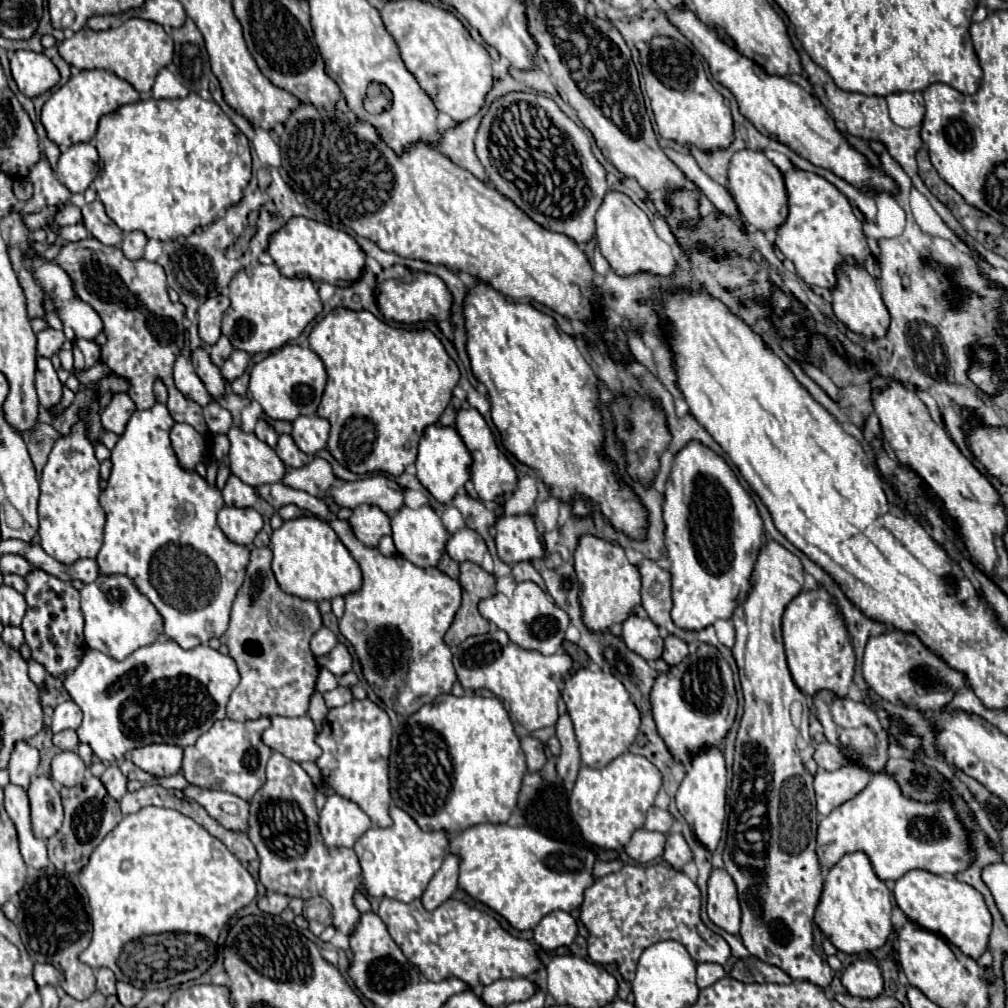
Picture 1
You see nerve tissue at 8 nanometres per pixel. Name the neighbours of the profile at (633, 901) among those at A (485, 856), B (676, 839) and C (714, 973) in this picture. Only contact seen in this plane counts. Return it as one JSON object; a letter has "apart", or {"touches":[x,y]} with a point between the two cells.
{"A":{"touches":[583,893]},"B":{"touches":[671,866]},"C":{"touches":[710,962]}}

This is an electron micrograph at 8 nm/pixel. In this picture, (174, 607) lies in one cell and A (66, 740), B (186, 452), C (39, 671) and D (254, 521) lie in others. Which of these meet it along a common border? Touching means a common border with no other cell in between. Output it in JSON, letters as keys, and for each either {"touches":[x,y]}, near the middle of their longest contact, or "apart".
{"A":"apart","B":{"touches":[175,453]},"C":"apart","D":{"touches":[225,534]}}

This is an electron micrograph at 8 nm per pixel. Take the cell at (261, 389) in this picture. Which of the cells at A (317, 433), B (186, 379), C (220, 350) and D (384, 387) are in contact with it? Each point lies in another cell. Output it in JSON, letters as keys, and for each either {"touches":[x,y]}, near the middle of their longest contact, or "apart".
{"A":{"touches":[305,415]},"B":"apart","C":"apart","D":{"touches":[325,371]}}

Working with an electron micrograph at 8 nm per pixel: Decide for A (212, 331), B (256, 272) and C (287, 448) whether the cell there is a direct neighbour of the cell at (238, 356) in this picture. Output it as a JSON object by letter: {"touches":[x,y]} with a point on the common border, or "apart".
{"A":"apart","B":{"touches":[242,350]},"C":"apart"}

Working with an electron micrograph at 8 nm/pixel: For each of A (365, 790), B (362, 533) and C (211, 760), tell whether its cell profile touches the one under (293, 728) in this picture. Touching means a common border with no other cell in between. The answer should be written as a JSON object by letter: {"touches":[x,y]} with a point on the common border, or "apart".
{"A":{"touches":[317,745]},"B":"apart","C":{"touches":[261,734]}}

